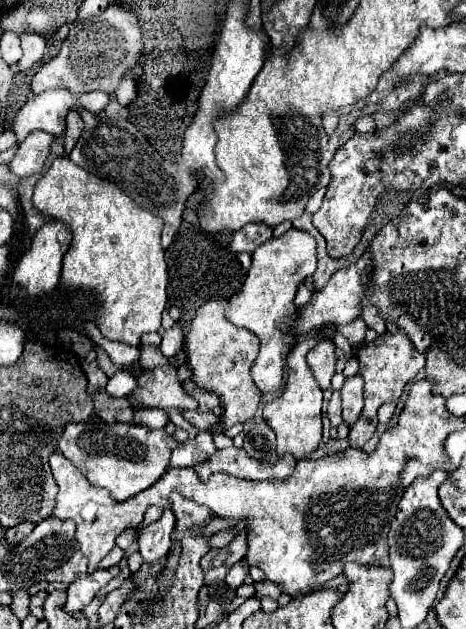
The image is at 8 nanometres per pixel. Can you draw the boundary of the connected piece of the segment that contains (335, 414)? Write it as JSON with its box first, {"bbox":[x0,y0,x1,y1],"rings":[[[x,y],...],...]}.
{"bbox":[327,391,343,427],"rings":[[[333,391],[333,397],[331,397],[329,407],[327,407],[327,415],[329,415],[333,427],[337,427],[343,421],[341,419],[341,395],[339,395],[339,391]]]}

